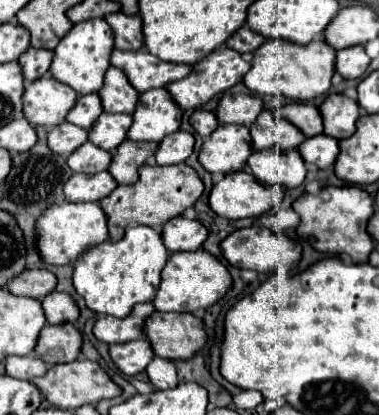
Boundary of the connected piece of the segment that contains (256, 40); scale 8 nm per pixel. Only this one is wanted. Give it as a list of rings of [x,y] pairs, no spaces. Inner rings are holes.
[[[243,25],[241,29],[237,29],[237,33],[233,33],[225,45],[237,53],[253,53],[261,43],[265,41],[265,37],[261,37],[259,33],[253,33],[247,25]]]

